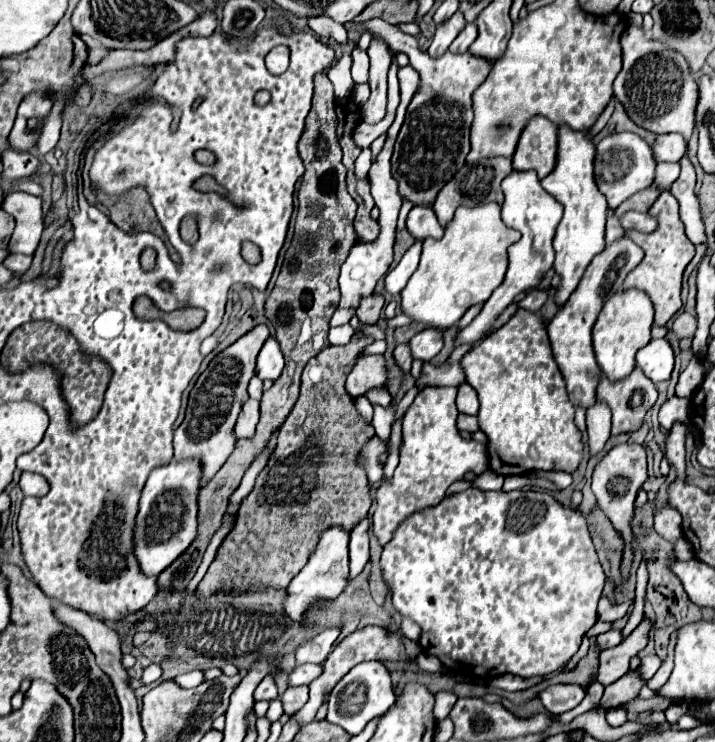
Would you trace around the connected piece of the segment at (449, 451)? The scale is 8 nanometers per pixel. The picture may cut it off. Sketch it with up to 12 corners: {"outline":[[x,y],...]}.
{"outline":[[456,388],[420,390],[400,464],[376,488],[378,544],[442,500],[486,450],[456,428]]}

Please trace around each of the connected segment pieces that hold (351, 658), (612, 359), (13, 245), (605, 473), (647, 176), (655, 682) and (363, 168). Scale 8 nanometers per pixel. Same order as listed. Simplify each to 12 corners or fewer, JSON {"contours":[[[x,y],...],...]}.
{"contours":[[[382,626],[348,634],[310,684],[310,700],[292,716],[316,718],[324,696],[362,660],[412,662],[416,640]],[[618,292],[592,328],[596,362],[608,380],[634,370],[650,342],[652,302]],[[8,194],[16,218],[10,252],[32,256],[44,228],[42,200]],[[640,444],[612,448],[594,468],[598,508],[624,542],[632,568],[634,500],[648,480]],[[632,132],[596,144],[594,176],[610,208],[648,188],[656,160]],[[677,631],[673,632],[666,660],[647,681],[653,691],[667,682],[674,666]],[[364,148],[354,162],[354,174],[358,180],[368,176],[372,154]]]}

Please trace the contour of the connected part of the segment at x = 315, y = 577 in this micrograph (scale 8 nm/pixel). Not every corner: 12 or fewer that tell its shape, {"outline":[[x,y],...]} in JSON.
{"outline":[[322,532],[316,552],[288,586],[290,620],[348,584],[348,534]]}

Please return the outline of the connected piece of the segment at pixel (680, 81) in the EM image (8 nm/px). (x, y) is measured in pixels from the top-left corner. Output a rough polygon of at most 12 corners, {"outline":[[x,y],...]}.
{"outline":[[628,28],[614,96],[642,128],[690,142],[684,56]]}

